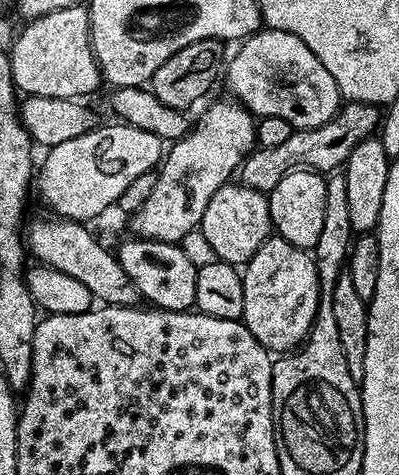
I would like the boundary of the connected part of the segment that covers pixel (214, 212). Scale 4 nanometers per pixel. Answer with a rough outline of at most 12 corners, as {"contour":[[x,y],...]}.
{"contour":[[217,189],[198,230],[217,260],[246,265],[273,235],[267,195]]}

